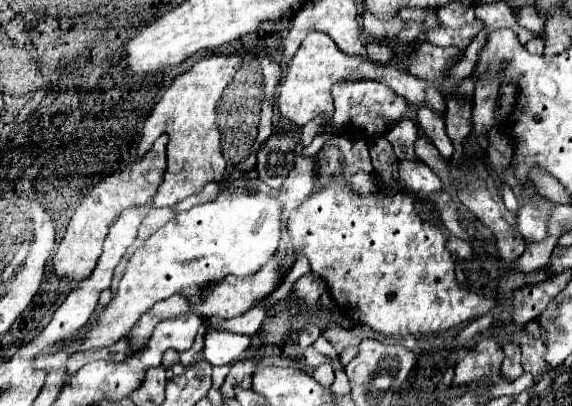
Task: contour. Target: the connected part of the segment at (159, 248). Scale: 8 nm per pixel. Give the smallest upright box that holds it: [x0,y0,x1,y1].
[67,192,283,352]

